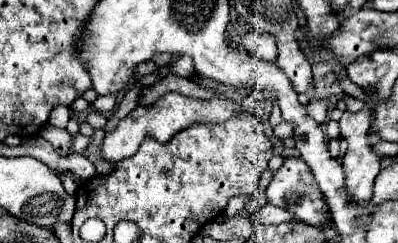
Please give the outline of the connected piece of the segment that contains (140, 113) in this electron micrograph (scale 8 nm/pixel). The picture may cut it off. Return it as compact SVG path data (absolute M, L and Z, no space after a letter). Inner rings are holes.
M250 91L244 99L236 101L236 99L224 99L224 97L212 97L212 99L194 99L194 97L184 97L180 93L164 93L154 105L150 107L142 107L138 105L132 113L128 113L112 133L108 133L104 137L104 143L102 143L102 153L104 153L104 159L110 159L112 163L118 163L120 159L126 159L126 157L132 157L140 143L144 139L156 139L158 143L168 143L168 139L172 139L178 131L186 129L186 127L192 127L192 125L198 125L198 123L224 123L228 121L230 117L238 115L238 113L252 113L256 117L260 115L266 115L272 107L274 99L270 95L266 95L266 91Z

